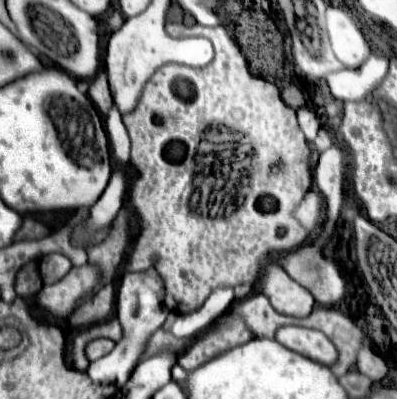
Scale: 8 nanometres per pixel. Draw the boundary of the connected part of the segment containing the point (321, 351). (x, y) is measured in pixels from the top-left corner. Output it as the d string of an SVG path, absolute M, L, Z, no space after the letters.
M282 326L276 332L276 340L288 350L294 350L324 366L330 366L338 358L334 344L318 330L310 330L302 326Z

